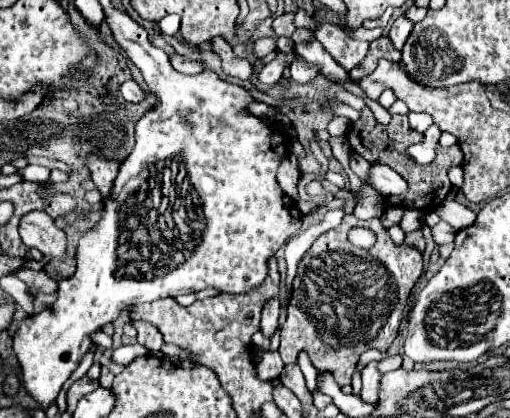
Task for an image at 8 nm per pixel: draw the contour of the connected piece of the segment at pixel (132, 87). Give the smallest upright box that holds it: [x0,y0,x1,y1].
[121,80,147,102]

